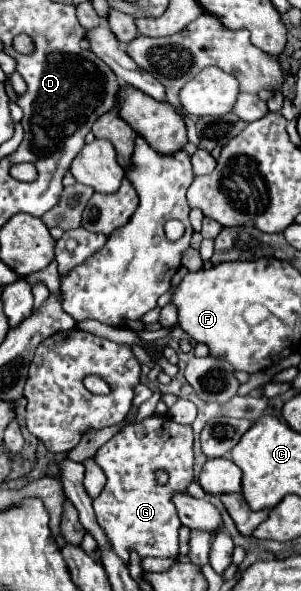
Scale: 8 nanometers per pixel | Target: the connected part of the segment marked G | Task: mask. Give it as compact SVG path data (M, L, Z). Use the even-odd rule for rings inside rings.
M151 415L151 417L145 417L145 419L139 421L139 423L133 423L133 425L123 427L115 437L111 437L111 439L97 451L95 461L97 461L97 465L105 471L107 483L105 483L105 489L101 491L101 495L93 501L93 509L95 509L97 523L99 523L99 527L103 527L103 531L105 531L105 535L107 535L107 539L109 539L109 543L111 543L111 549L115 551L115 555L119 555L125 565L129 565L129 549L135 549L141 559L145 559L145 557L177 557L177 555L179 555L179 529L181 529L181 521L179 521L179 517L175 515L175 505L171 503L171 495L175 495L175 493L179 493L179 491L187 493L187 487L193 483L193 429L191 429L189 425L179 425L179 423L175 423L171 417ZM155 469L169 469L169 483L167 483L167 485L159 487L159 485L155 483Z

